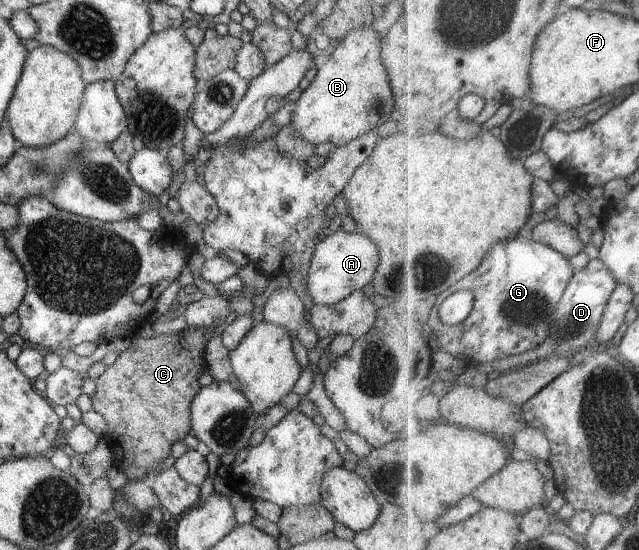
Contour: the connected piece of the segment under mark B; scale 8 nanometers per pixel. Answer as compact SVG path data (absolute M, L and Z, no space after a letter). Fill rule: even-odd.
M372 26L357 27L344 37L336 49L332 50L328 61L320 69L316 69L312 83L301 92L299 101L295 103L290 125L297 136L315 146L330 141L334 148L337 148L370 130L383 131L394 116L395 98L389 84L388 72L381 58L382 38L383 35Z

